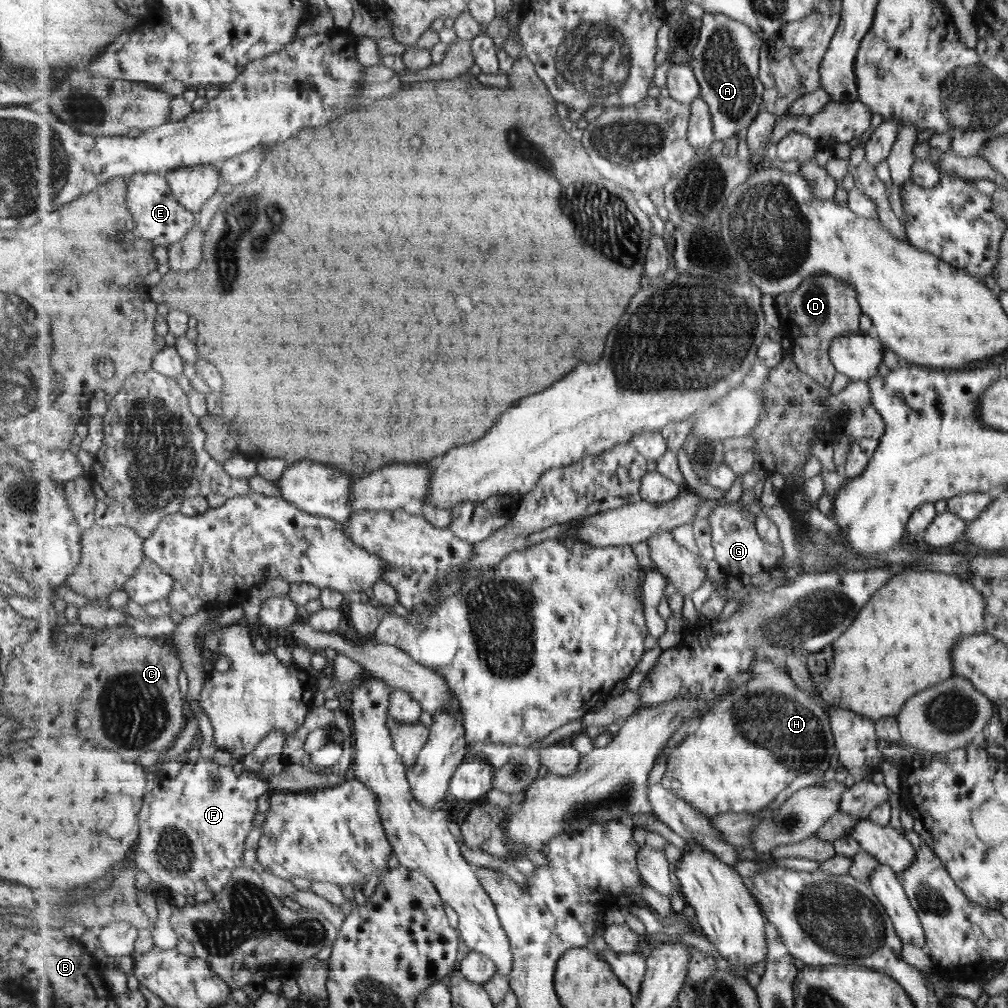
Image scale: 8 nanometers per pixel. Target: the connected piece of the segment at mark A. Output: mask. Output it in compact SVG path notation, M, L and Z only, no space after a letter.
M723 13L705 14L691 64L699 78L701 97L709 103L715 136L722 142L739 131L747 130L764 109L765 84L760 78L760 62L765 55L765 47L766 39L745 23Z

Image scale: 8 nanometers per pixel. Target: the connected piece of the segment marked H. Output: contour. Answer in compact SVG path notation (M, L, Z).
M757 655L753 677L747 683L731 690L701 718L694 735L687 737L673 749L662 784L679 798L691 803L710 818L723 813L753 813L763 810L779 798L779 794L795 780L795 770L828 774L831 759L836 758L837 747L830 716L807 692L797 686L785 660L773 660Z

